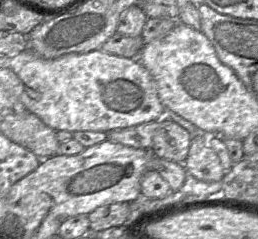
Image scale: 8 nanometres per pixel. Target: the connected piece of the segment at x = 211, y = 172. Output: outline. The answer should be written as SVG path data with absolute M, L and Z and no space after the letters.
M202 133L192 136L189 153L183 165L187 174L200 181L222 181L226 170L222 167L217 154L207 146L207 134L215 133Z

